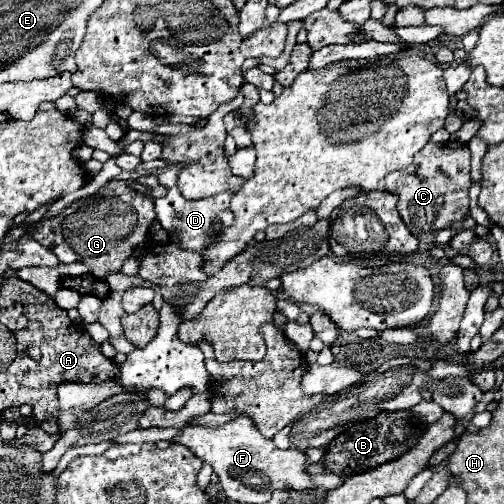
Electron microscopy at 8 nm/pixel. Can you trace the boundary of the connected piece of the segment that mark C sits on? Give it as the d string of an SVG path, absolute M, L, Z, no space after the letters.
M428 142L424 150L414 156L414 162L384 178L386 190L398 194L398 212L410 232L422 242L430 244L442 228L450 228L468 216L468 190L470 190L470 150L458 142Z

